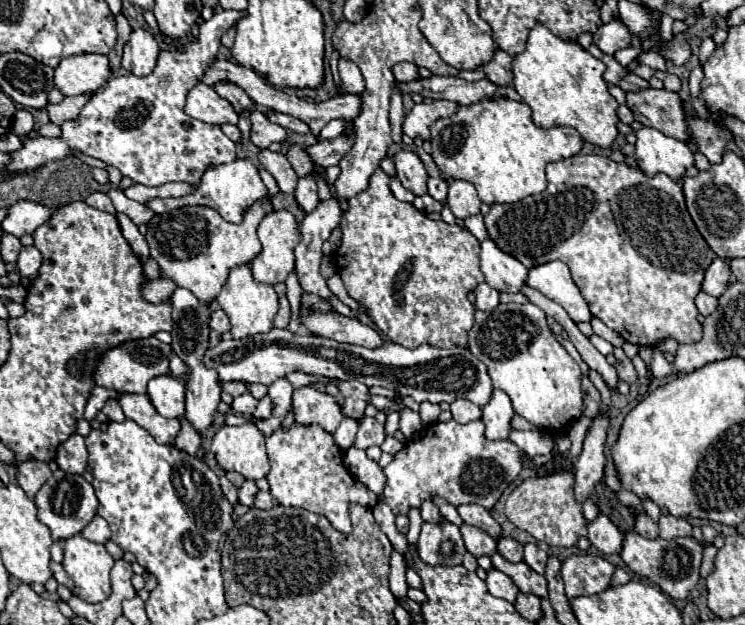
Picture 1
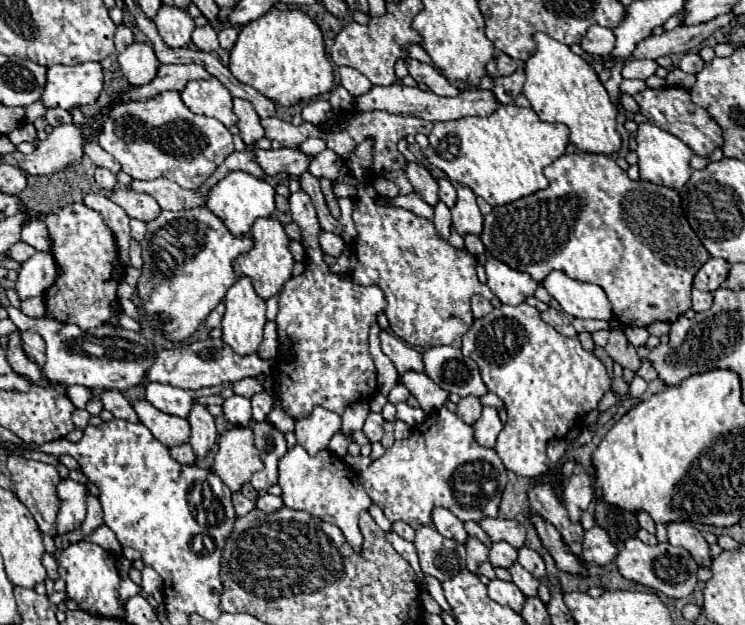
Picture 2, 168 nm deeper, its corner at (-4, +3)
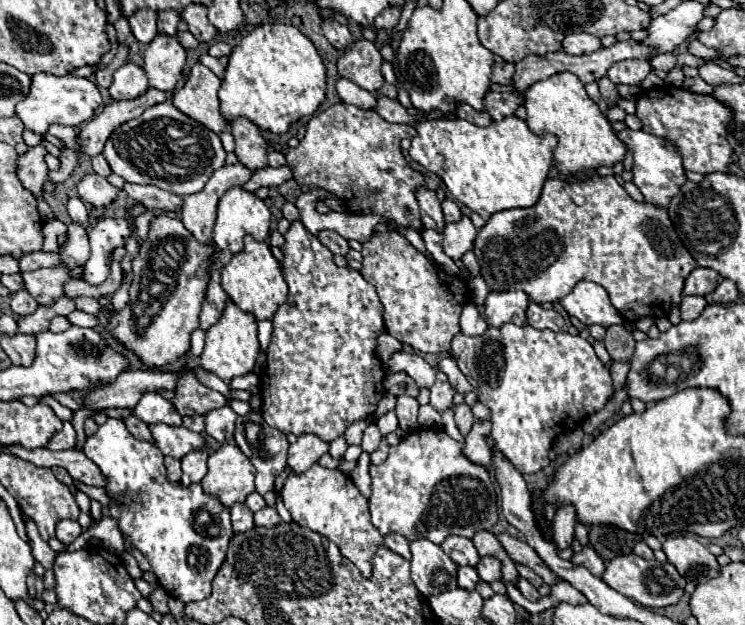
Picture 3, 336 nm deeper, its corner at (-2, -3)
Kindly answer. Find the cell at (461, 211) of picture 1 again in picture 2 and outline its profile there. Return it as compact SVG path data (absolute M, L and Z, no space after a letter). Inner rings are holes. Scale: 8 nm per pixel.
M469 187L457 189L457 203L451 209L453 213L453 225L461 235L475 233L479 235L483 231L483 215L477 205L477 197Z

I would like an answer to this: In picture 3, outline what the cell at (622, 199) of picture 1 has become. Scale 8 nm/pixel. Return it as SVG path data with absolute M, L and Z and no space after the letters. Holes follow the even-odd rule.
M589 175L587 179L547 179L545 181L545 187L543 187L543 193L539 197L539 201L529 207L529 209L507 209L507 211L499 211L495 213L487 225L479 231L477 239L475 239L475 255L477 255L477 261L481 265L481 277L485 279L489 291L525 291L529 301L533 303L555 303L559 299L563 299L579 281L587 279L587 281L595 281L599 283L607 293L609 293L609 299L613 303L613 307L629 321L637 321L639 317L645 317L645 315L651 315L651 317L667 317L669 311L671 311L671 305L679 305L681 301L681 295L683 295L683 283L687 279L687 275L697 267L695 259L689 255L689 251L683 247L683 243L679 241L673 225L671 225L671 219L667 215L665 209L661 207L655 207L651 203L637 203L633 201L627 191L615 181L615 177L593 177Z

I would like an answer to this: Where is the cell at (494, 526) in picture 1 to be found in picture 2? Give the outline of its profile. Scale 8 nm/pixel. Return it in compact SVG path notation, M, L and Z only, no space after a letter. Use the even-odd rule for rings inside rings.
M483 517L479 521L481 529L485 529L485 533L491 537L493 543L497 541L507 541L511 543L513 547L521 549L523 547L523 541L525 541L525 527L517 521L507 521L507 519L501 519L501 517Z

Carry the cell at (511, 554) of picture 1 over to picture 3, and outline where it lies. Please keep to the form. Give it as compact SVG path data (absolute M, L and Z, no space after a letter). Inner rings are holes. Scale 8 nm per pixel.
M481 557L479 565L477 565L477 573L479 573L481 581L493 583L493 581L501 579L501 563L495 557Z

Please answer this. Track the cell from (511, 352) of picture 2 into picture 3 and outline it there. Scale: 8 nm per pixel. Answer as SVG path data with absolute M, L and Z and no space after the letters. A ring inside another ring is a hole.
M509 323L501 329L489 327L481 337L459 333L451 341L451 349L459 369L475 387L479 401L489 409L495 447L521 473L537 473L547 467L555 435L579 425L613 395L609 369L581 335L537 331L529 325L517 327Z

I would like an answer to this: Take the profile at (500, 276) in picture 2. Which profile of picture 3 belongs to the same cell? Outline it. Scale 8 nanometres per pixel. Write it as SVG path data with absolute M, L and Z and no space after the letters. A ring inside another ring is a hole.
M523 291L489 293L485 299L485 321L489 327L503 327L503 323L525 325L525 309L529 299Z

